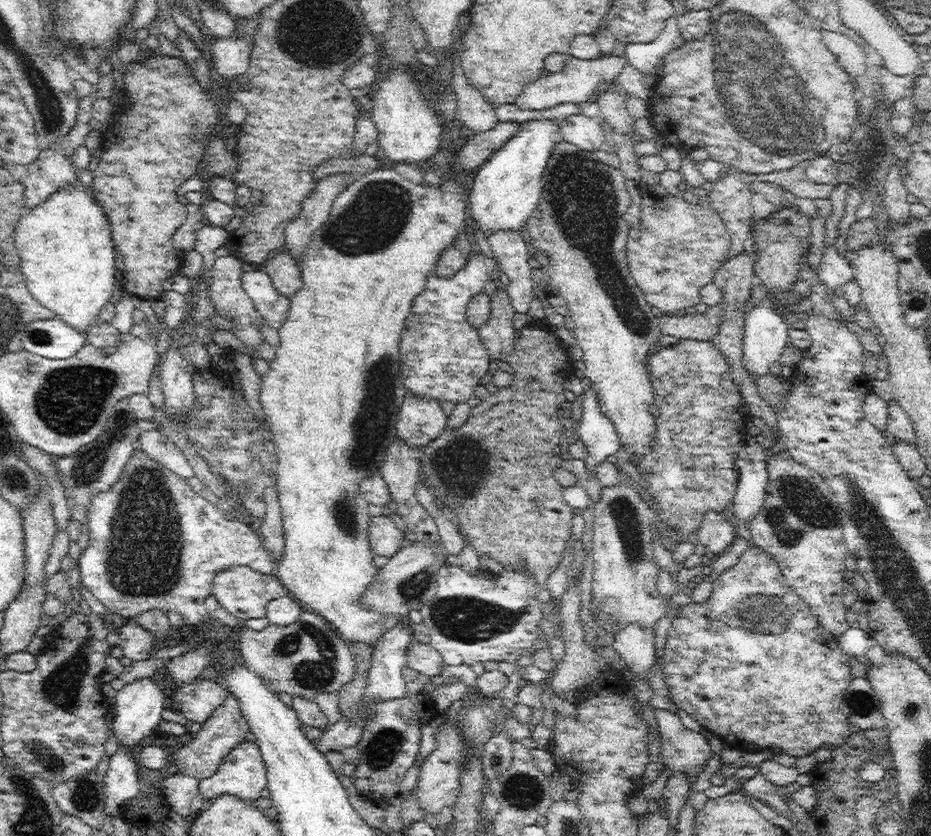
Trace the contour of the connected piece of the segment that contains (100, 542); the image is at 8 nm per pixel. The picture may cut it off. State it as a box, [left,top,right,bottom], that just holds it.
[79,448,276,626]

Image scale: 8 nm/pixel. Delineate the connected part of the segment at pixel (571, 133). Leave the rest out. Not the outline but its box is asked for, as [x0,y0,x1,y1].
[559,114,607,151]

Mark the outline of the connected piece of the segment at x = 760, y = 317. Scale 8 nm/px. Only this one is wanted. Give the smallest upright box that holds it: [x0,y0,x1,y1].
[742,303,789,380]

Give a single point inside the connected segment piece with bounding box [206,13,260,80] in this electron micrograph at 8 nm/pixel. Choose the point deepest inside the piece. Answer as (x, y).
(231, 55)

